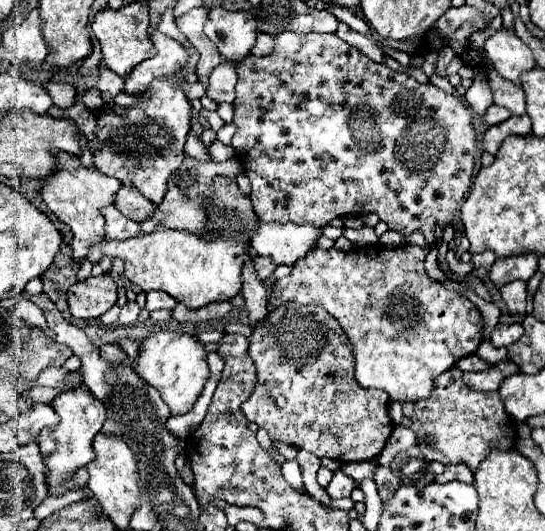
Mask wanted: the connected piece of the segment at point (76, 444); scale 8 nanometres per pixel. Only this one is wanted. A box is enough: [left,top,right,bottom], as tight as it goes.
[37,387,105,495]

